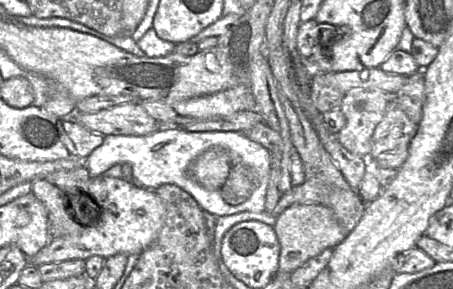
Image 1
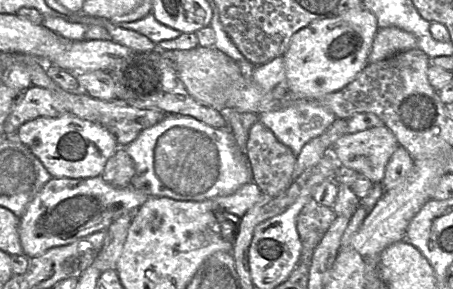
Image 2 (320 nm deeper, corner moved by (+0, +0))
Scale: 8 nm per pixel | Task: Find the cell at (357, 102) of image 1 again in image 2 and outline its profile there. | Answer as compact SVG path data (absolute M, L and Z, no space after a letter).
M385 126L347 133L333 145L341 165L364 175L373 183L380 183L386 166L400 146L394 134Z

